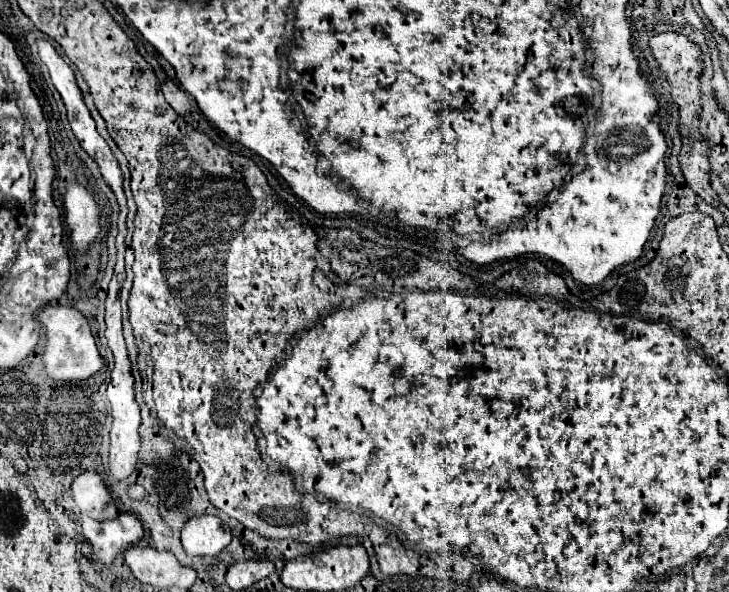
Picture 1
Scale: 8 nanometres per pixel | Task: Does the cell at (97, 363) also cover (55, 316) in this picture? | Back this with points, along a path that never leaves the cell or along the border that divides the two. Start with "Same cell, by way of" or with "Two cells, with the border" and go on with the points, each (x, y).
Same cell, by way of (74, 341)

